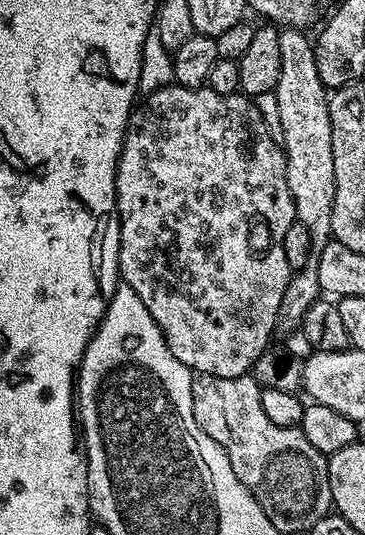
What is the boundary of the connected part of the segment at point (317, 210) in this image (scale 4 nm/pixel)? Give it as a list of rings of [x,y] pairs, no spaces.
[[[286,28],[279,33],[280,40],[280,80],[276,84],[272,101],[278,105],[278,126],[282,129],[280,133],[280,142],[286,151],[286,179],[288,180],[288,188],[294,197],[294,216],[297,221],[300,221],[308,228],[310,233],[310,244],[315,251],[322,250],[326,242],[331,241],[330,229],[332,228],[332,200],[336,192],[336,176],[332,176],[332,120],[328,116],[328,104],[330,103],[328,97],[328,88],[320,80],[320,76],[316,72],[316,56],[314,55],[314,42],[312,41],[305,29],[302,28]]]

